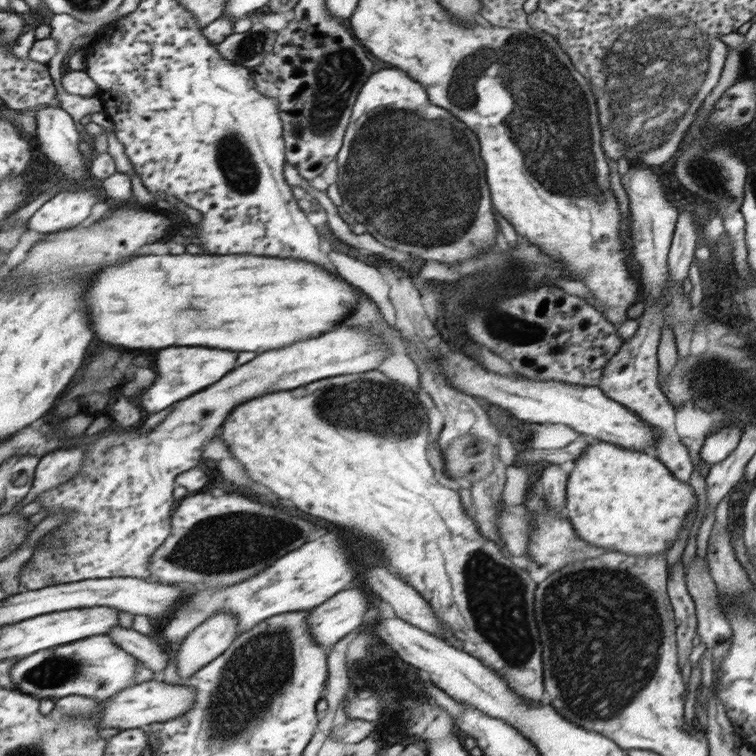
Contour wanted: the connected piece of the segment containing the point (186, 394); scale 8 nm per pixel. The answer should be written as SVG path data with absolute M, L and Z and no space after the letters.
M184 346L184 348L168 348L162 350L156 358L156 374L158 382L146 390L142 398L142 407L148 413L158 413L172 404L180 403L180 400L186 400L194 396L194 392L206 390L208 386L220 382L226 374L230 374L236 368L238 362L238 352L228 352L220 348L200 348L200 346Z

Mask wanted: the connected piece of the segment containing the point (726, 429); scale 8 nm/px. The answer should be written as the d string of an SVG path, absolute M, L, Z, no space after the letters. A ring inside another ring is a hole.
M728 424L712 433L700 450L702 460L713 465L725 460L738 446L742 434L740 425Z

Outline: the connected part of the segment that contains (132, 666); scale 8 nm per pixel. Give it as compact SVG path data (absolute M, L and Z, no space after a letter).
M110 634L96 635L28 656L18 661L11 673L14 682L22 688L23 693L39 698L63 699L80 695L106 702L136 684L138 661L140 658L116 644L116 640Z

